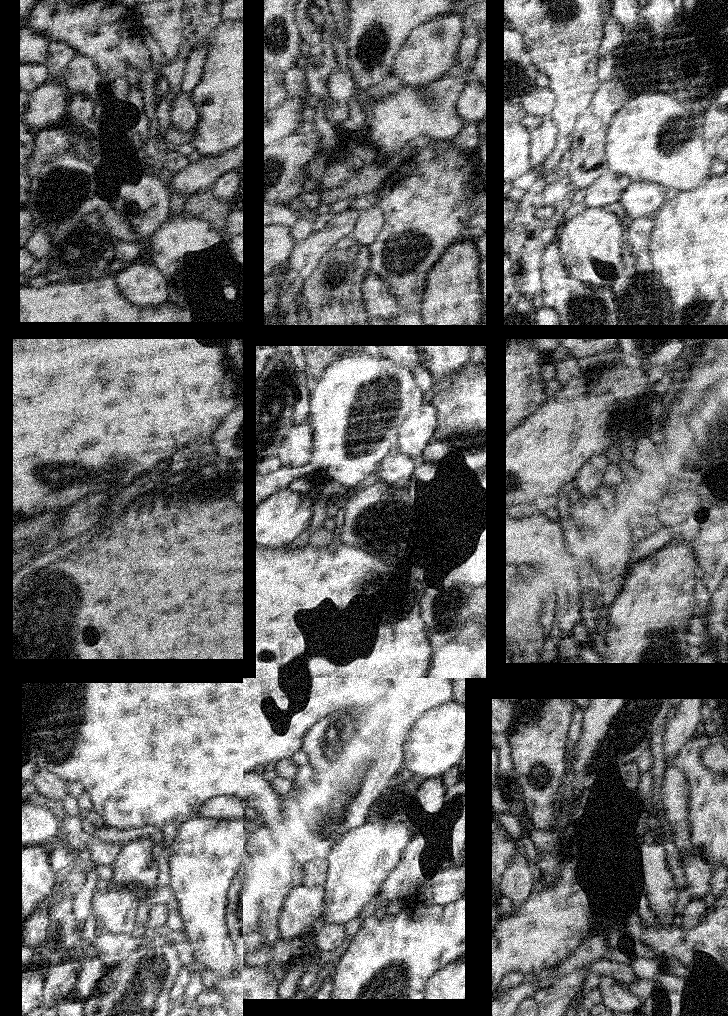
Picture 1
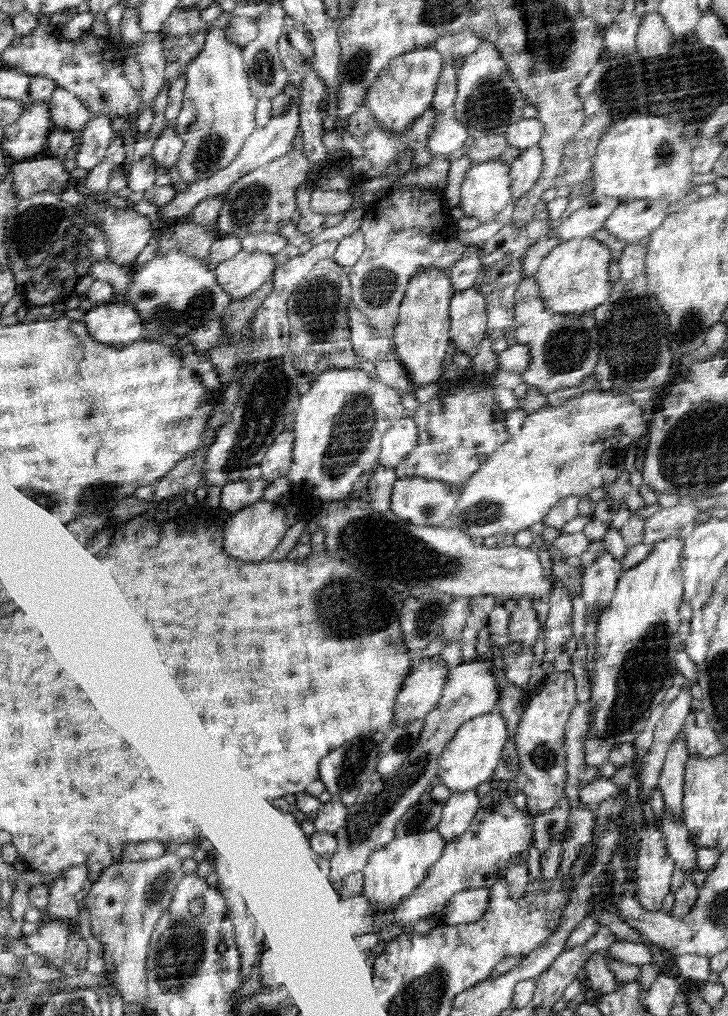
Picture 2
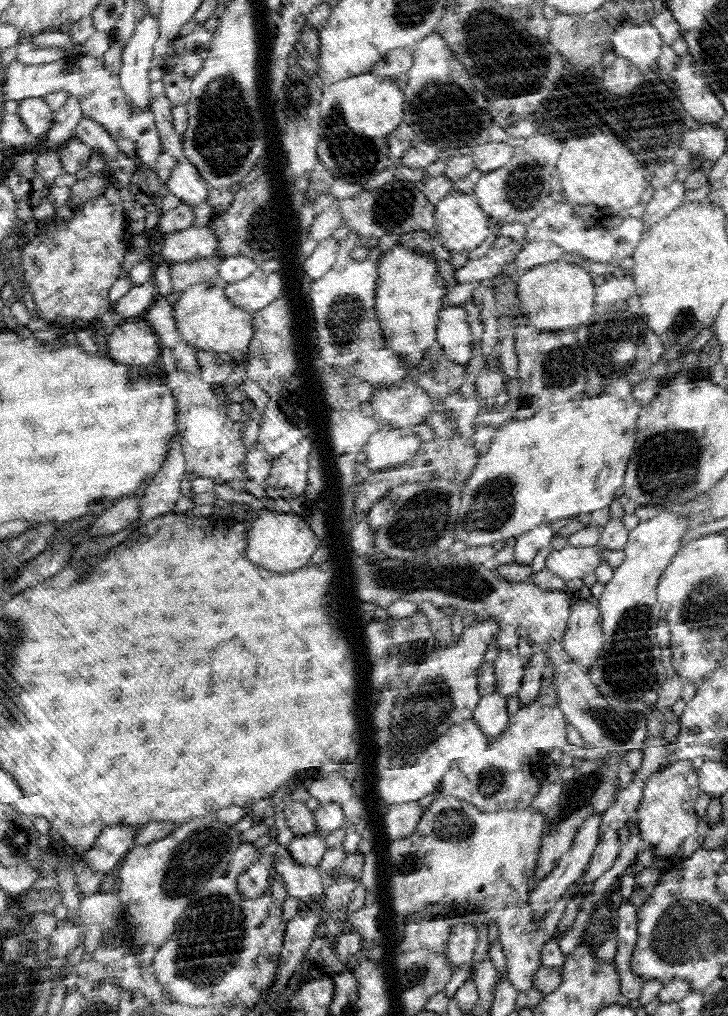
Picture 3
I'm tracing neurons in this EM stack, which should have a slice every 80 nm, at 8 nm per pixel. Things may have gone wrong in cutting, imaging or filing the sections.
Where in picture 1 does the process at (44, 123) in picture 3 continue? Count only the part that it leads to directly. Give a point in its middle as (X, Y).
(29, 47)

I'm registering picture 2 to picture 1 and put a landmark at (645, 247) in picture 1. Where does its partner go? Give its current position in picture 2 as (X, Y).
(634, 271)

